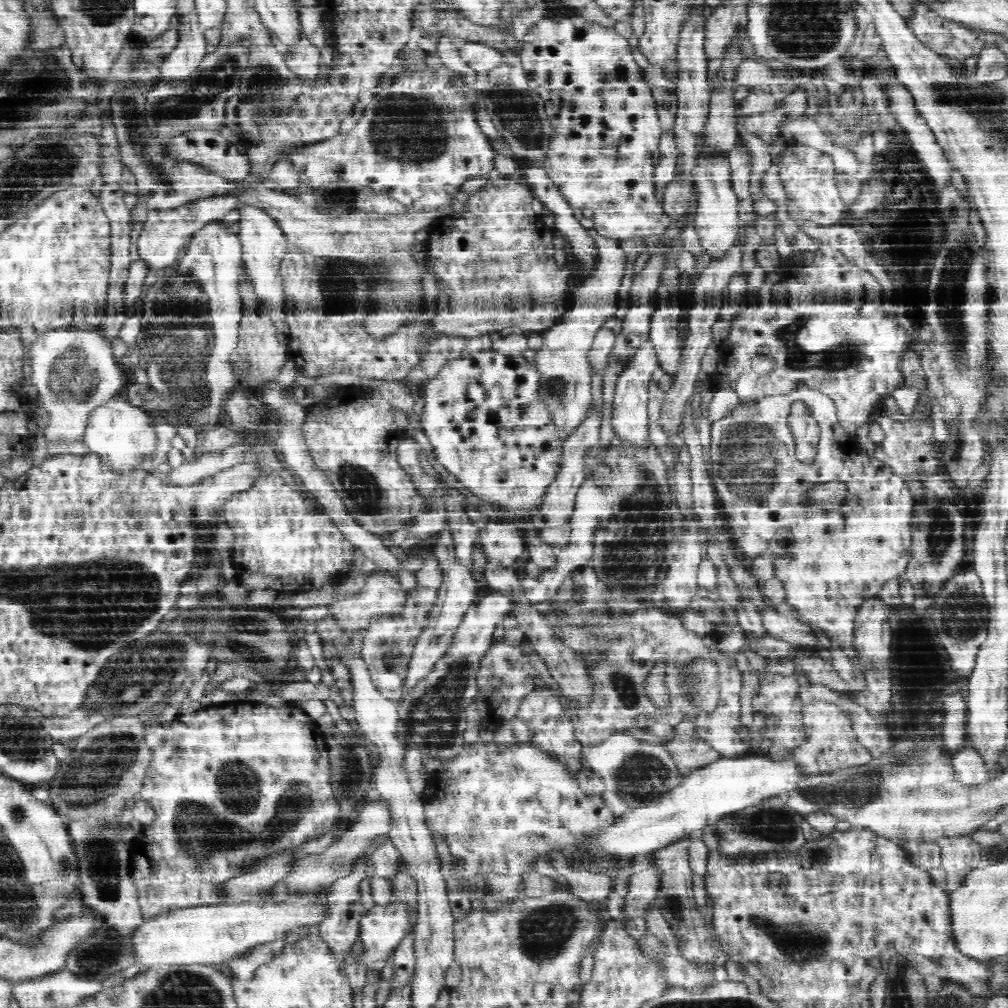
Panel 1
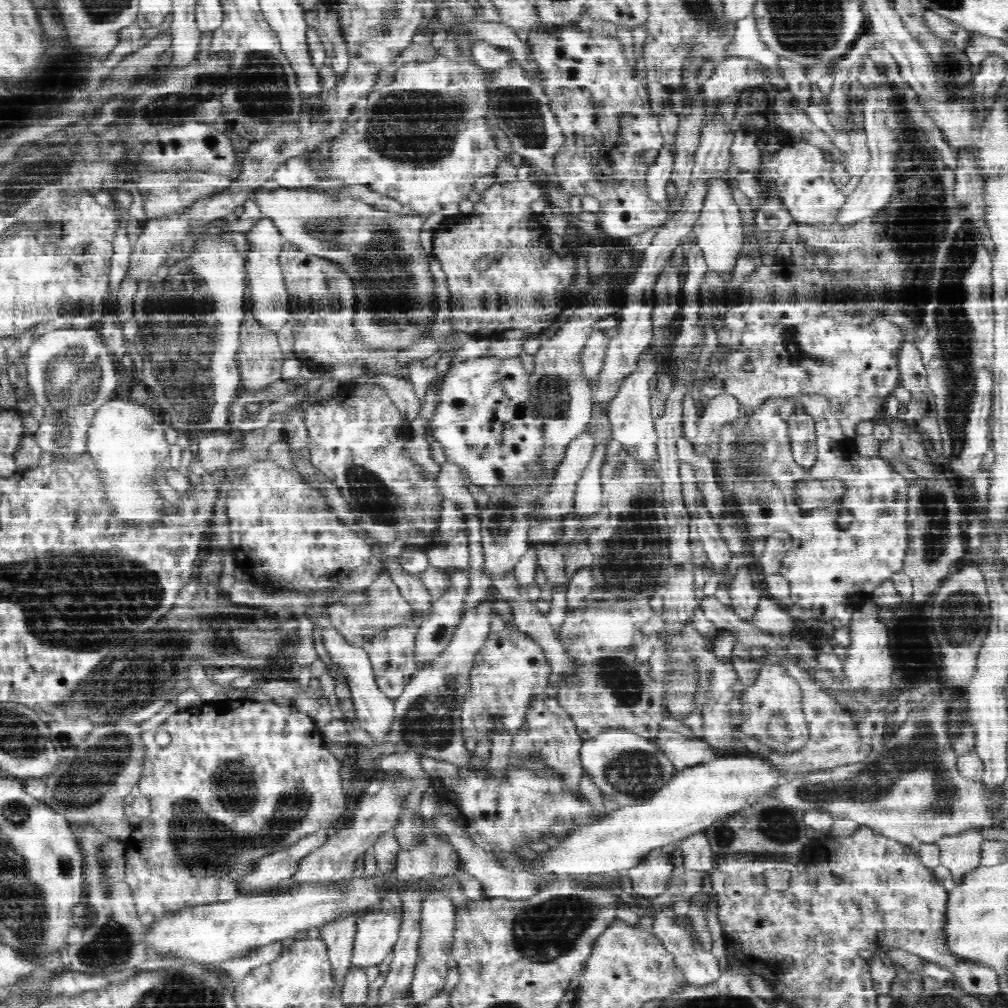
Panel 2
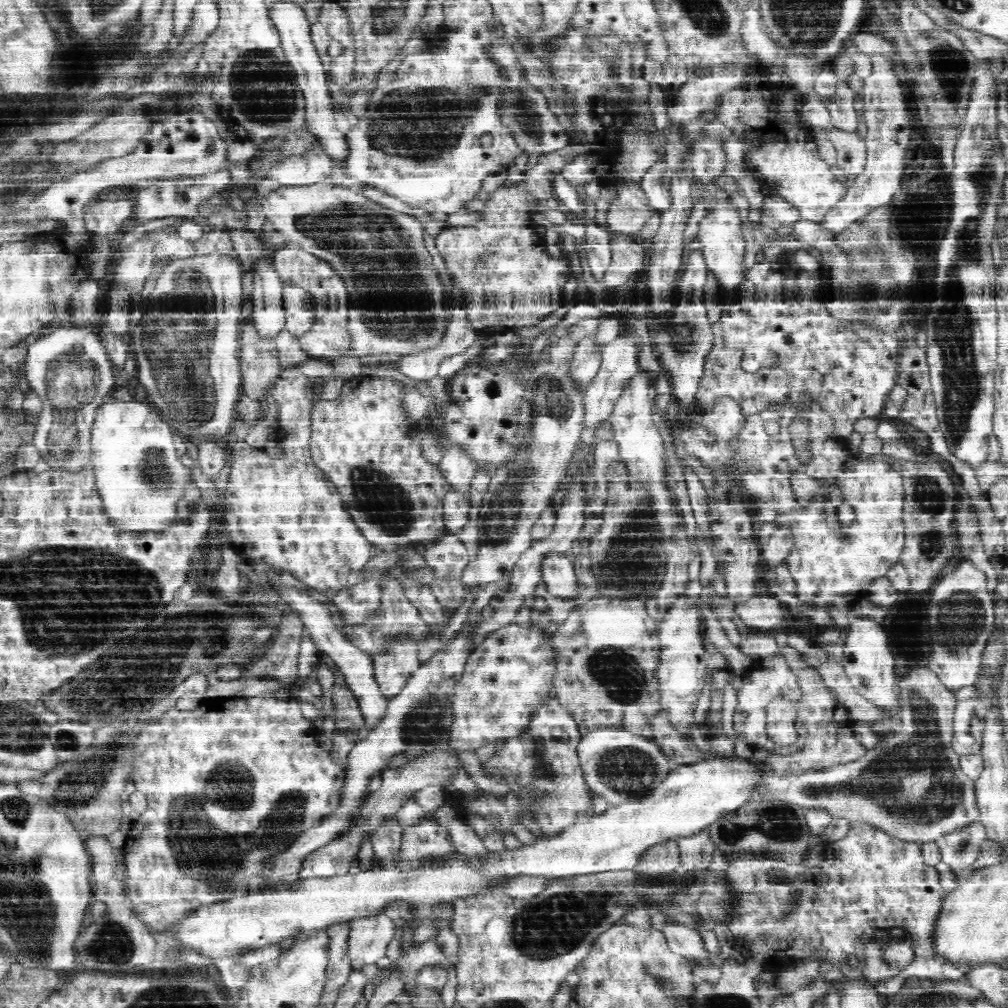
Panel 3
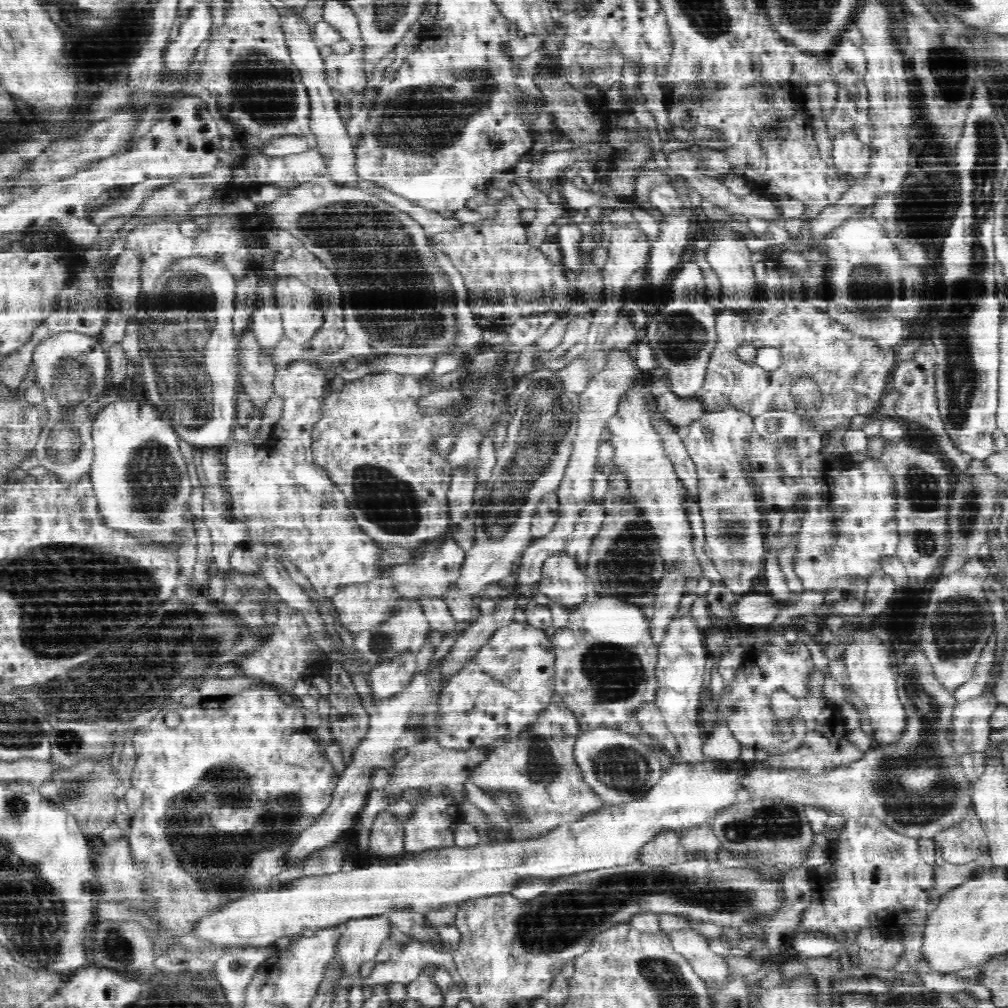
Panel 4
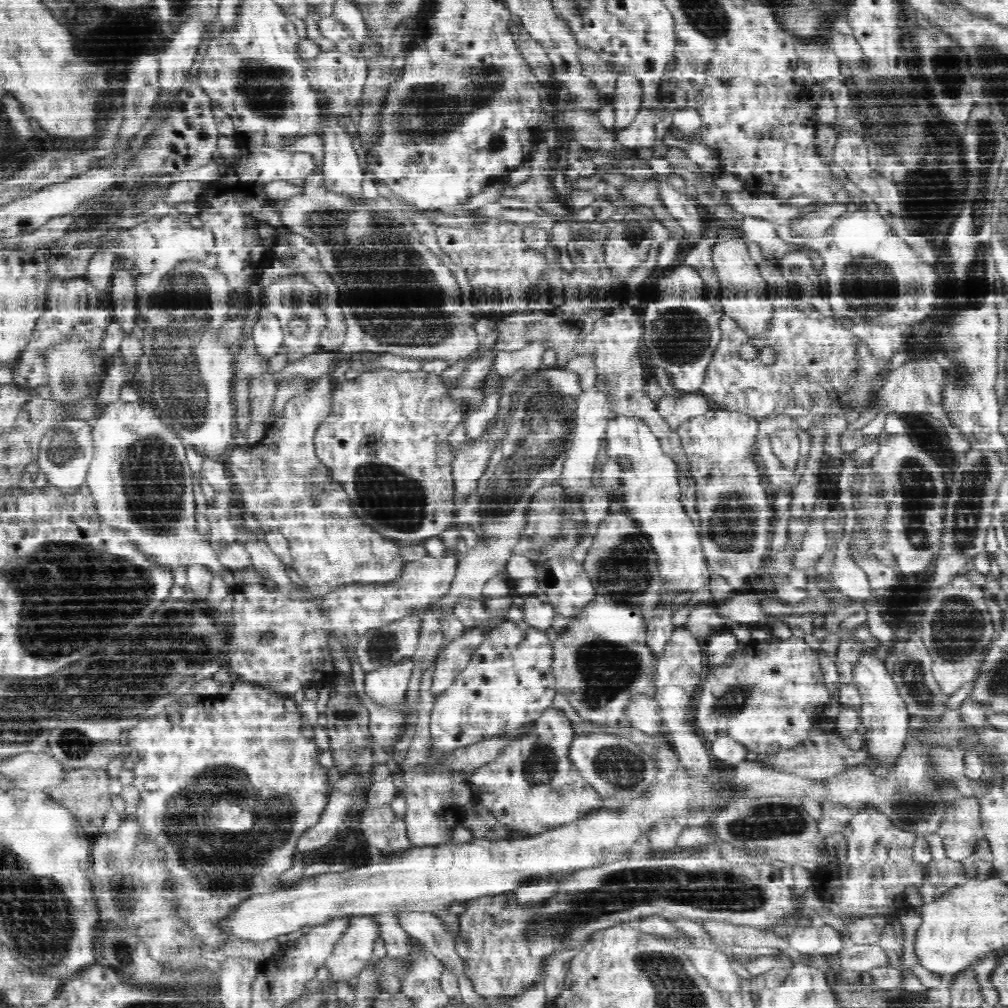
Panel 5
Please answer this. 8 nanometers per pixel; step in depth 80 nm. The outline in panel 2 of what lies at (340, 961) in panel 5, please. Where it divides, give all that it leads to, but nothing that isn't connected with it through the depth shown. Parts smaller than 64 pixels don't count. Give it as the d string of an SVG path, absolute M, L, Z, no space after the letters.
M378 909L358 917L353 937L352 966L366 968L380 965L393 951L400 926L401 918L389 916Z

